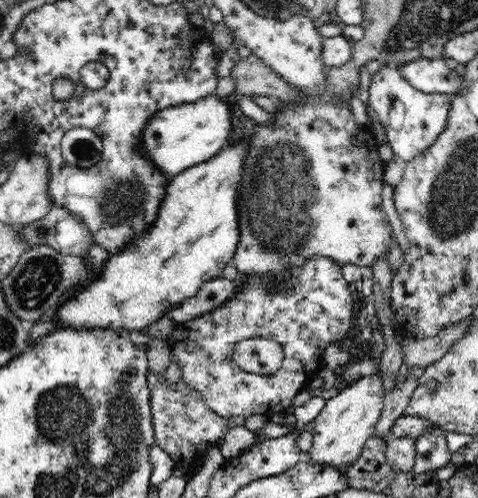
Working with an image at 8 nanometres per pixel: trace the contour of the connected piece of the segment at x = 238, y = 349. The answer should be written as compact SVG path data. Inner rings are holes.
M250 338L236 343L232 354L242 373L272 376L283 364L282 349L272 339Z

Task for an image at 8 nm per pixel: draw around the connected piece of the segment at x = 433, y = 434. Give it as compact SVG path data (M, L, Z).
M434 425L415 440L416 460L412 471L424 474L436 471L450 462L451 453L446 445L446 431Z

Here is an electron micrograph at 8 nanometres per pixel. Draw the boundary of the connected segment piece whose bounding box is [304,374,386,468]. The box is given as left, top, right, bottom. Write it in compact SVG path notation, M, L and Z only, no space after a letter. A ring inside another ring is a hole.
M380 375L359 378L352 386L344 386L330 398L313 420L313 445L304 458L330 467L340 467L358 460L366 441L374 430L384 408L383 383Z

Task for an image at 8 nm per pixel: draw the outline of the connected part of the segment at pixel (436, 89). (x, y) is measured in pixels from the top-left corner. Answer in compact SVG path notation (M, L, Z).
M420 58L396 67L415 89L422 92L453 96L462 90L462 75L450 69L444 59Z

